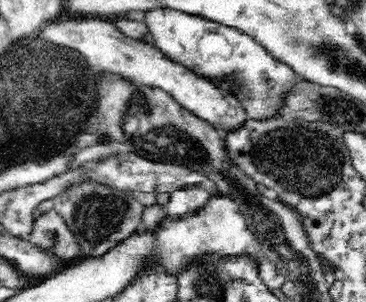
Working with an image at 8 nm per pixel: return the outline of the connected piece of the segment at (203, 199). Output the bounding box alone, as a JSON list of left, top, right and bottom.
[164,184,212,218]

